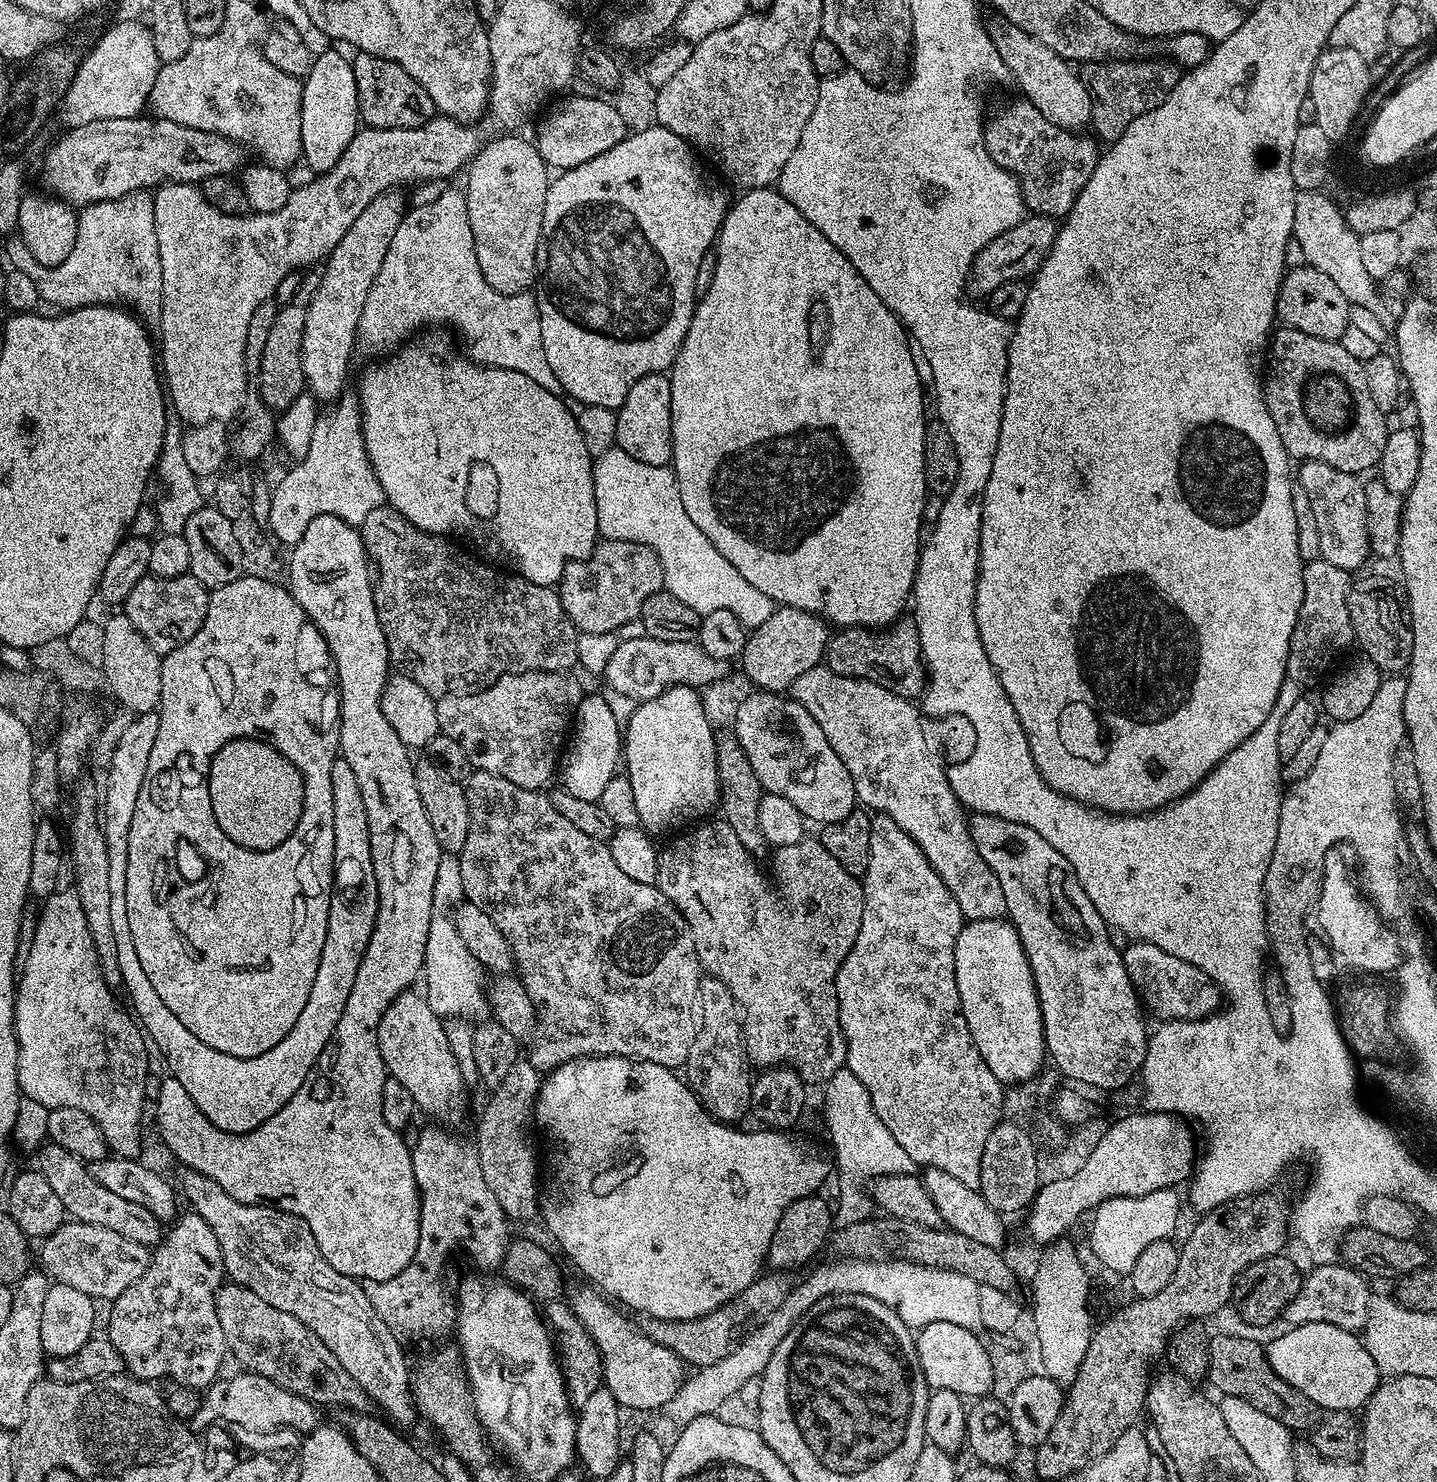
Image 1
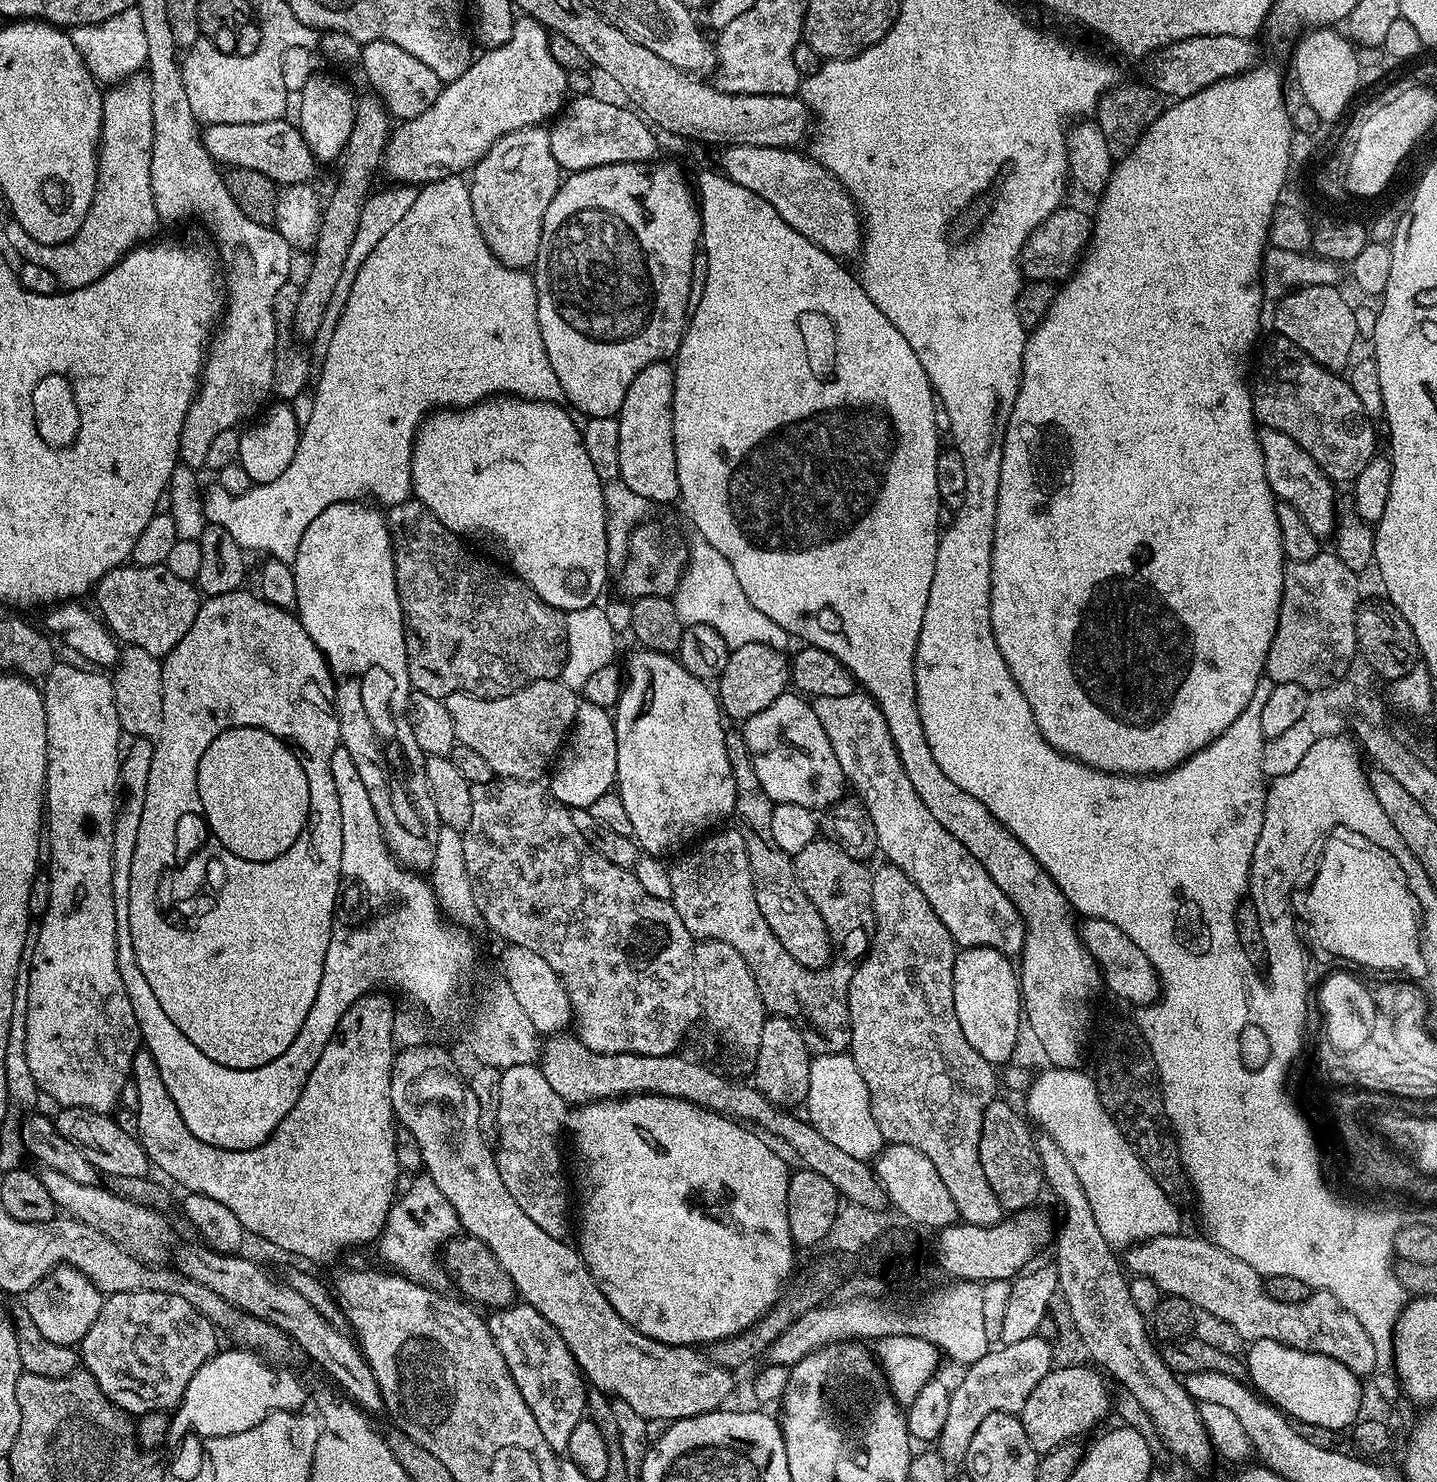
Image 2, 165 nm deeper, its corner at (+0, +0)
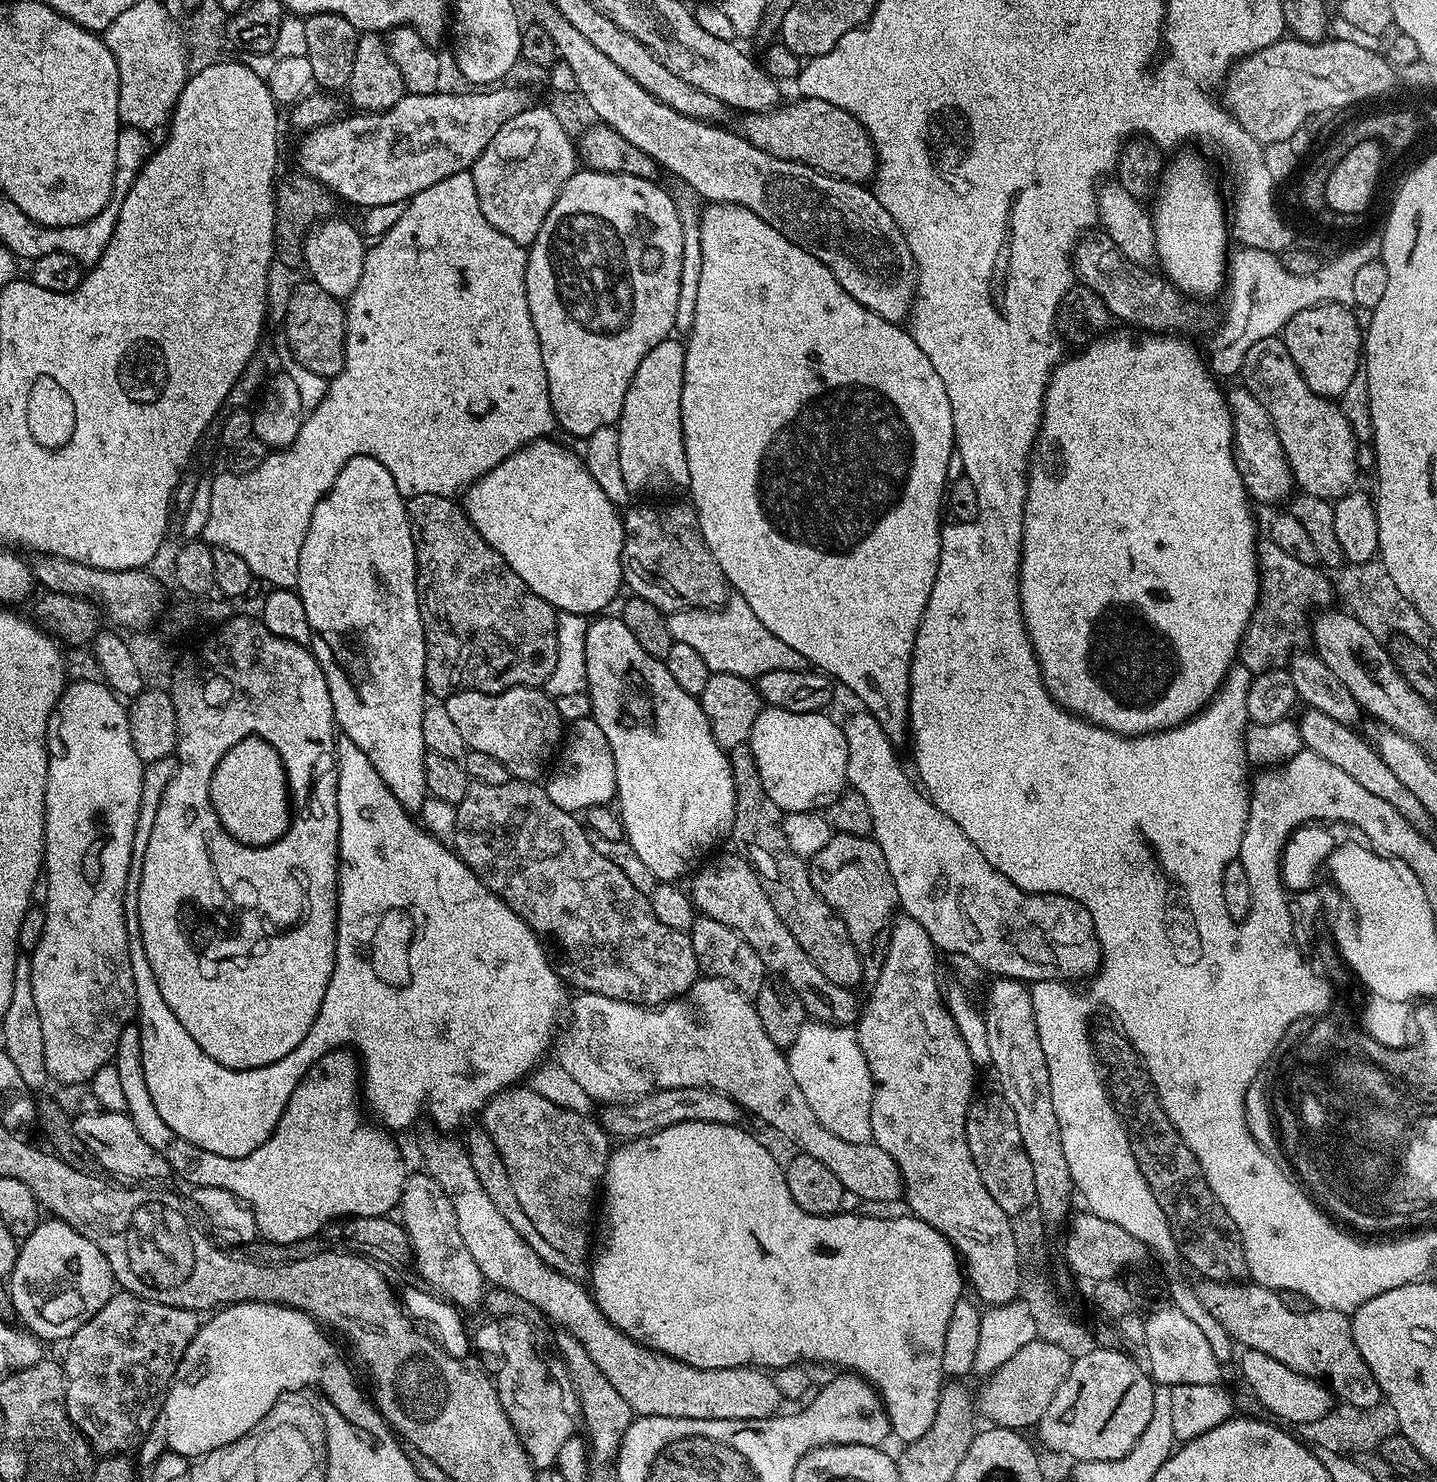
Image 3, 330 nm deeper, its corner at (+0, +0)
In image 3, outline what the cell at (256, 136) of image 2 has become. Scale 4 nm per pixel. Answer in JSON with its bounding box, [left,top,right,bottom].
[296,86,534,208]

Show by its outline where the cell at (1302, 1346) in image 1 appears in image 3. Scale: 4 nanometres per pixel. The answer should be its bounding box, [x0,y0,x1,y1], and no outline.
[1241,1349,1333,1426]

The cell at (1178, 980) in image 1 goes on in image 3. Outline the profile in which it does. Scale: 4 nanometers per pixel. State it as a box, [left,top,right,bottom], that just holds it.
[842,711,1102,982]

